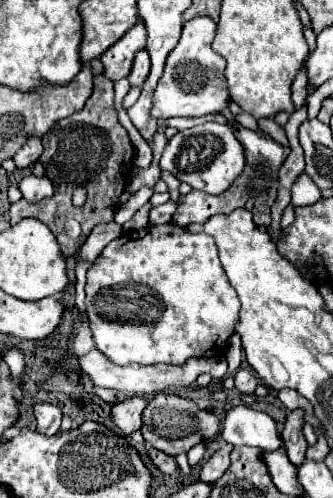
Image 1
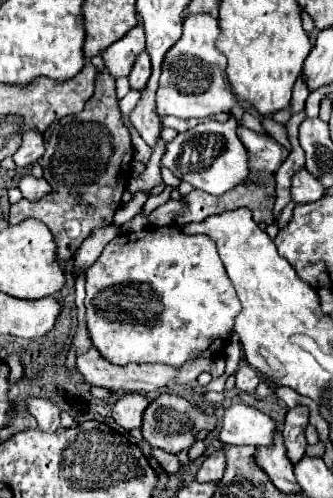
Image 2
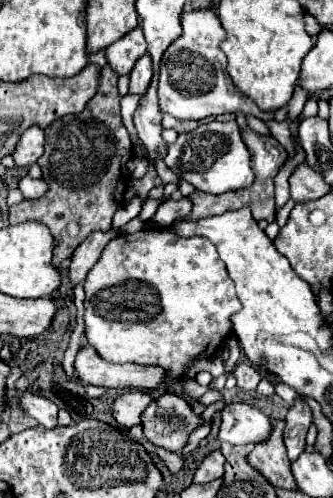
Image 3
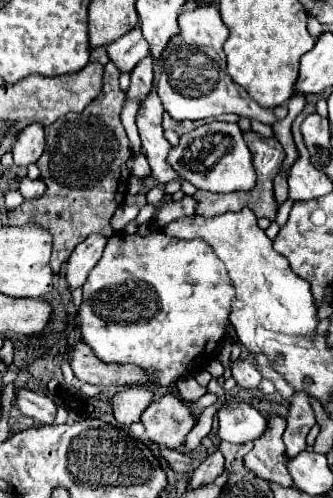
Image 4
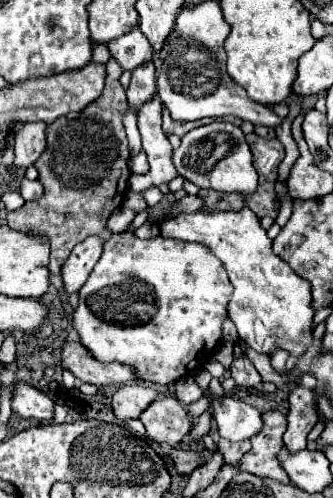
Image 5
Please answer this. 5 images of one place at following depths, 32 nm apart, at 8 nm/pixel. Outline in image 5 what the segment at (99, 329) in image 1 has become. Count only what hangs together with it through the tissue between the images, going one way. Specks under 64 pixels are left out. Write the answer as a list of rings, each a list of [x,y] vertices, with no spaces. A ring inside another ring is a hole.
[[[122,232],[104,242],[102,256],[80,290],[80,302],[74,308],[72,326],[80,336],[80,344],[88,348],[92,358],[100,362],[128,364],[142,382],[170,384],[200,368],[208,356],[206,340],[212,338],[212,334],[218,334],[220,340],[220,324],[226,316],[230,294],[232,284],[228,274],[208,246],[162,236],[138,240],[132,232]]]

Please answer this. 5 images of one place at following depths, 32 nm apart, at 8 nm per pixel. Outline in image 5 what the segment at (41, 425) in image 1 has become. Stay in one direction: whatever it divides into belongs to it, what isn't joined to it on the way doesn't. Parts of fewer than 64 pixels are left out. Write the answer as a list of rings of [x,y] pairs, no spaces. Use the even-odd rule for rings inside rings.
[[[18,380],[12,386],[12,412],[16,412],[22,418],[36,418],[40,422],[52,422],[54,410],[52,410],[52,400],[40,392],[38,388],[30,386],[24,380]]]

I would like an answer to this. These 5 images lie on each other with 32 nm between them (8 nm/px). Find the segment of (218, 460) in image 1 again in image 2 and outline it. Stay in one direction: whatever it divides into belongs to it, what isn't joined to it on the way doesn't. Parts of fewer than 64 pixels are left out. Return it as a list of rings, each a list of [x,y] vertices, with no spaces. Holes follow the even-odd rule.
[[[222,450],[212,452],[200,466],[198,474],[196,474],[196,482],[210,482],[210,480],[220,480],[220,476],[224,474],[224,466],[226,466],[226,456]]]

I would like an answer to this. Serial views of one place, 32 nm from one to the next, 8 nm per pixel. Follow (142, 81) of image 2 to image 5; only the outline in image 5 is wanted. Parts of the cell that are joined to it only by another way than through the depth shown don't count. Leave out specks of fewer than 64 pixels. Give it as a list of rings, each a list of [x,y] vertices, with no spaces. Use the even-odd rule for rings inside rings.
[[[148,62],[142,68],[136,68],[132,72],[132,80],[130,86],[126,90],[128,94],[128,104],[138,112],[148,100],[152,100],[152,96],[156,96],[158,88],[156,88],[156,72],[154,72],[154,64]]]

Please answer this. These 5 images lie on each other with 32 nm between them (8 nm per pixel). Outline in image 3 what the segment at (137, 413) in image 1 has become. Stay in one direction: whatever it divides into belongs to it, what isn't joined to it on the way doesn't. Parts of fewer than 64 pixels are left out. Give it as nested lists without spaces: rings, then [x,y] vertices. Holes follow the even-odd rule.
[[[124,388],[116,398],[112,406],[112,416],[120,426],[134,426],[140,424],[142,412],[148,408],[152,402],[152,394],[138,390],[138,388]]]

